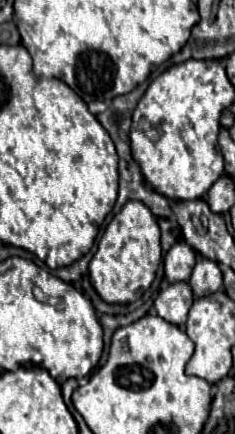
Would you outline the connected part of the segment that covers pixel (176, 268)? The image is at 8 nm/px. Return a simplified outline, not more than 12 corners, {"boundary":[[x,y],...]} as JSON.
{"boundary":[[176,242],[164,256],[168,282],[188,280],[196,252]]}

